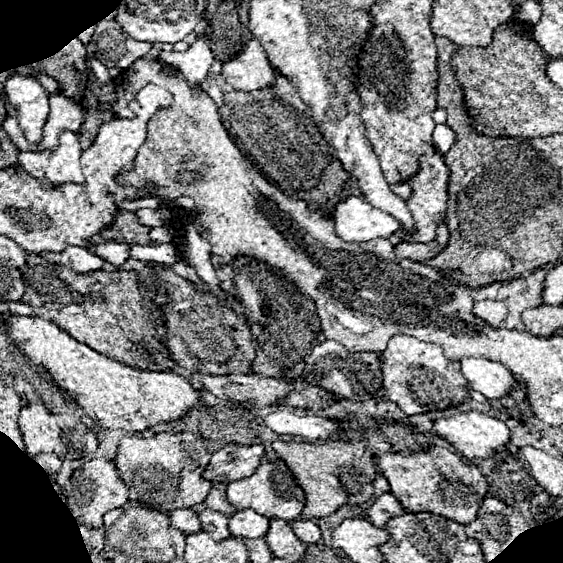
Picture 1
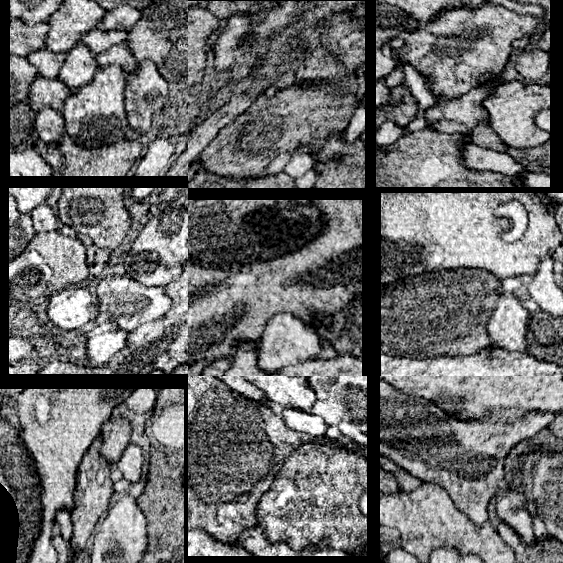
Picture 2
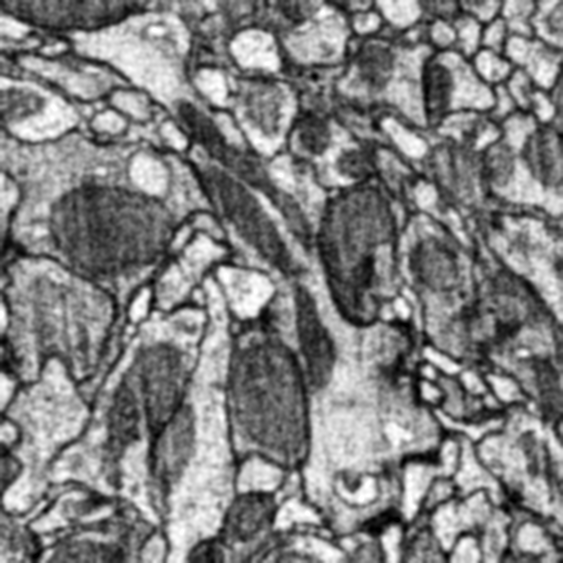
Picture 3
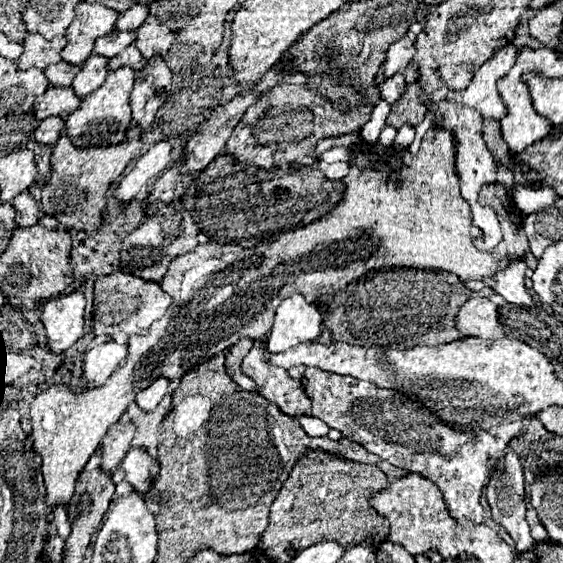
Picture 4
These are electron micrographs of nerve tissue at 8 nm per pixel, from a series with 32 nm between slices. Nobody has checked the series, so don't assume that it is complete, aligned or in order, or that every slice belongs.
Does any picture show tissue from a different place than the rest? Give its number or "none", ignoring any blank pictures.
none

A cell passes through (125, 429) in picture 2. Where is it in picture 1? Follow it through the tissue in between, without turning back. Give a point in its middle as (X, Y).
(543, 319)

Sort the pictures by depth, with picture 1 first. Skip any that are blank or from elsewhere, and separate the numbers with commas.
1, 4, 3, 2

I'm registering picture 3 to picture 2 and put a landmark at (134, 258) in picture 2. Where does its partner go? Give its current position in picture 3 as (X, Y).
(318, 122)

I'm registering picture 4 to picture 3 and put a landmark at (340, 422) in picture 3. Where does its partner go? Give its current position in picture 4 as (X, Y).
(429, 235)

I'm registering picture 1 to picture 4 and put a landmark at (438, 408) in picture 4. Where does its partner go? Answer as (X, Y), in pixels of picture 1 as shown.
(352, 43)

